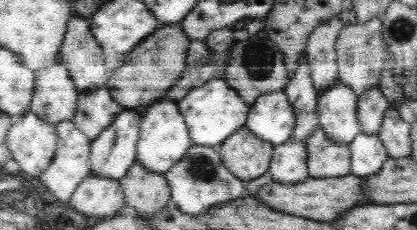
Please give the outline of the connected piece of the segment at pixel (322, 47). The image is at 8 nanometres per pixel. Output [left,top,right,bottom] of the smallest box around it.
[305,17,342,95]

